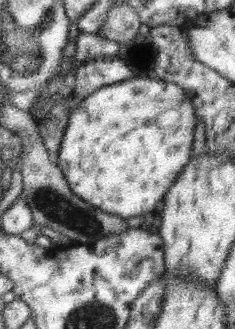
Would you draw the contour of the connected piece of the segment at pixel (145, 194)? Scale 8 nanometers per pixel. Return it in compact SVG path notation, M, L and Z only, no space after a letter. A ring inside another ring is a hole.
M150 77L128 78L124 81L116 82L110 85L102 86L90 96L85 97L79 105L71 111L67 127L65 128L62 142L58 149L58 167L62 171L65 181L68 183L69 189L78 197L84 199L89 204L100 208L109 214L114 214L123 218L136 215L145 215L156 209L158 203L163 201L168 189L176 182L176 179L183 172L183 167L188 164L192 155L192 144L194 131L196 127L195 110L192 106L190 98L186 95L184 89L178 84L160 81L160 79L150 79Z

